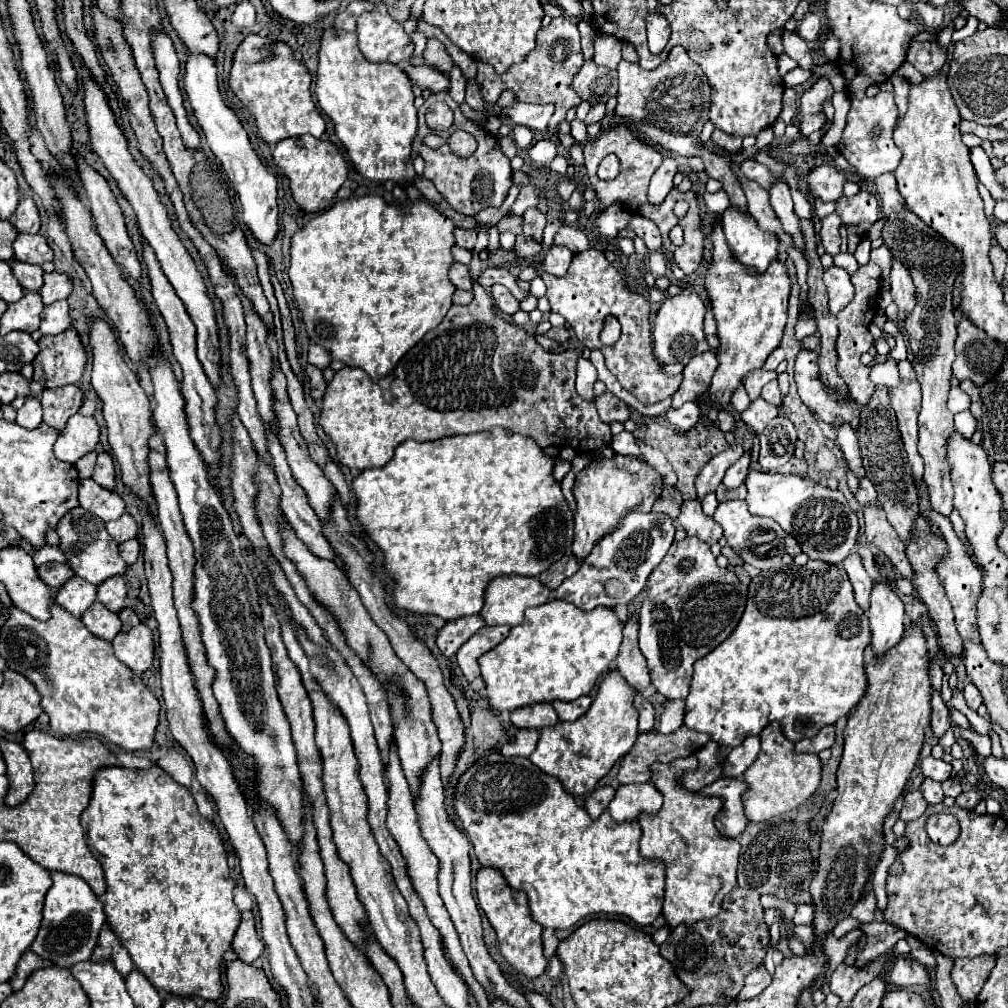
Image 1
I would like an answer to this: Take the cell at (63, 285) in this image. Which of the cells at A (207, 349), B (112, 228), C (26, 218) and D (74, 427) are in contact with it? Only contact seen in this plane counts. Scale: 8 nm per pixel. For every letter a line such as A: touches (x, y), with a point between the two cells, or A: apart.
A: apart
B: apart
C: apart
D: apart

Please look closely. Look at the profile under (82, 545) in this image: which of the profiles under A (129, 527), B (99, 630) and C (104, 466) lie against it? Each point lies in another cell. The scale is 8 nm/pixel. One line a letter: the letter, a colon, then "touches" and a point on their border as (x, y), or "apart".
A: touches (110, 534)
B: apart
C: apart

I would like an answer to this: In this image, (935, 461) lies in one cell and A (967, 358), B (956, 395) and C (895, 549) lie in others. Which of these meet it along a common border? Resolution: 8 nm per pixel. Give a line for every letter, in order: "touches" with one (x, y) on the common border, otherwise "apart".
A: touches (954, 349)
B: touches (947, 402)
C: apart

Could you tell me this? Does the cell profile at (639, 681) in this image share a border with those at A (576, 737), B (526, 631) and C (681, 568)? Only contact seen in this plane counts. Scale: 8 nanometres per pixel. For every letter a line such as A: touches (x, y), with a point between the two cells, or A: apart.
A: touches (626, 679)
B: touches (621, 641)
C: touches (640, 649)

